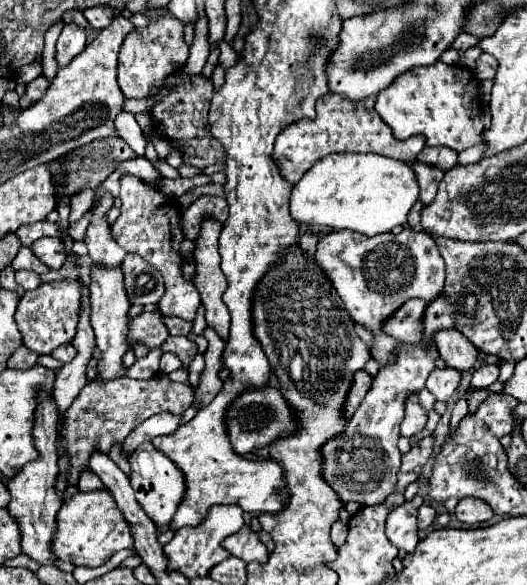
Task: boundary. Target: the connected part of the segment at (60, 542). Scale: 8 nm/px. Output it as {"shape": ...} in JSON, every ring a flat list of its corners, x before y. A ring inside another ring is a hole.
{"shape":[[90,491,76,493,72,499,66,499,62,509,56,515,56,535,52,539,52,553,74,565,100,567,116,551,130,549,132,543,130,525,126,525,124,515,120,513,114,497,108,491]]}

